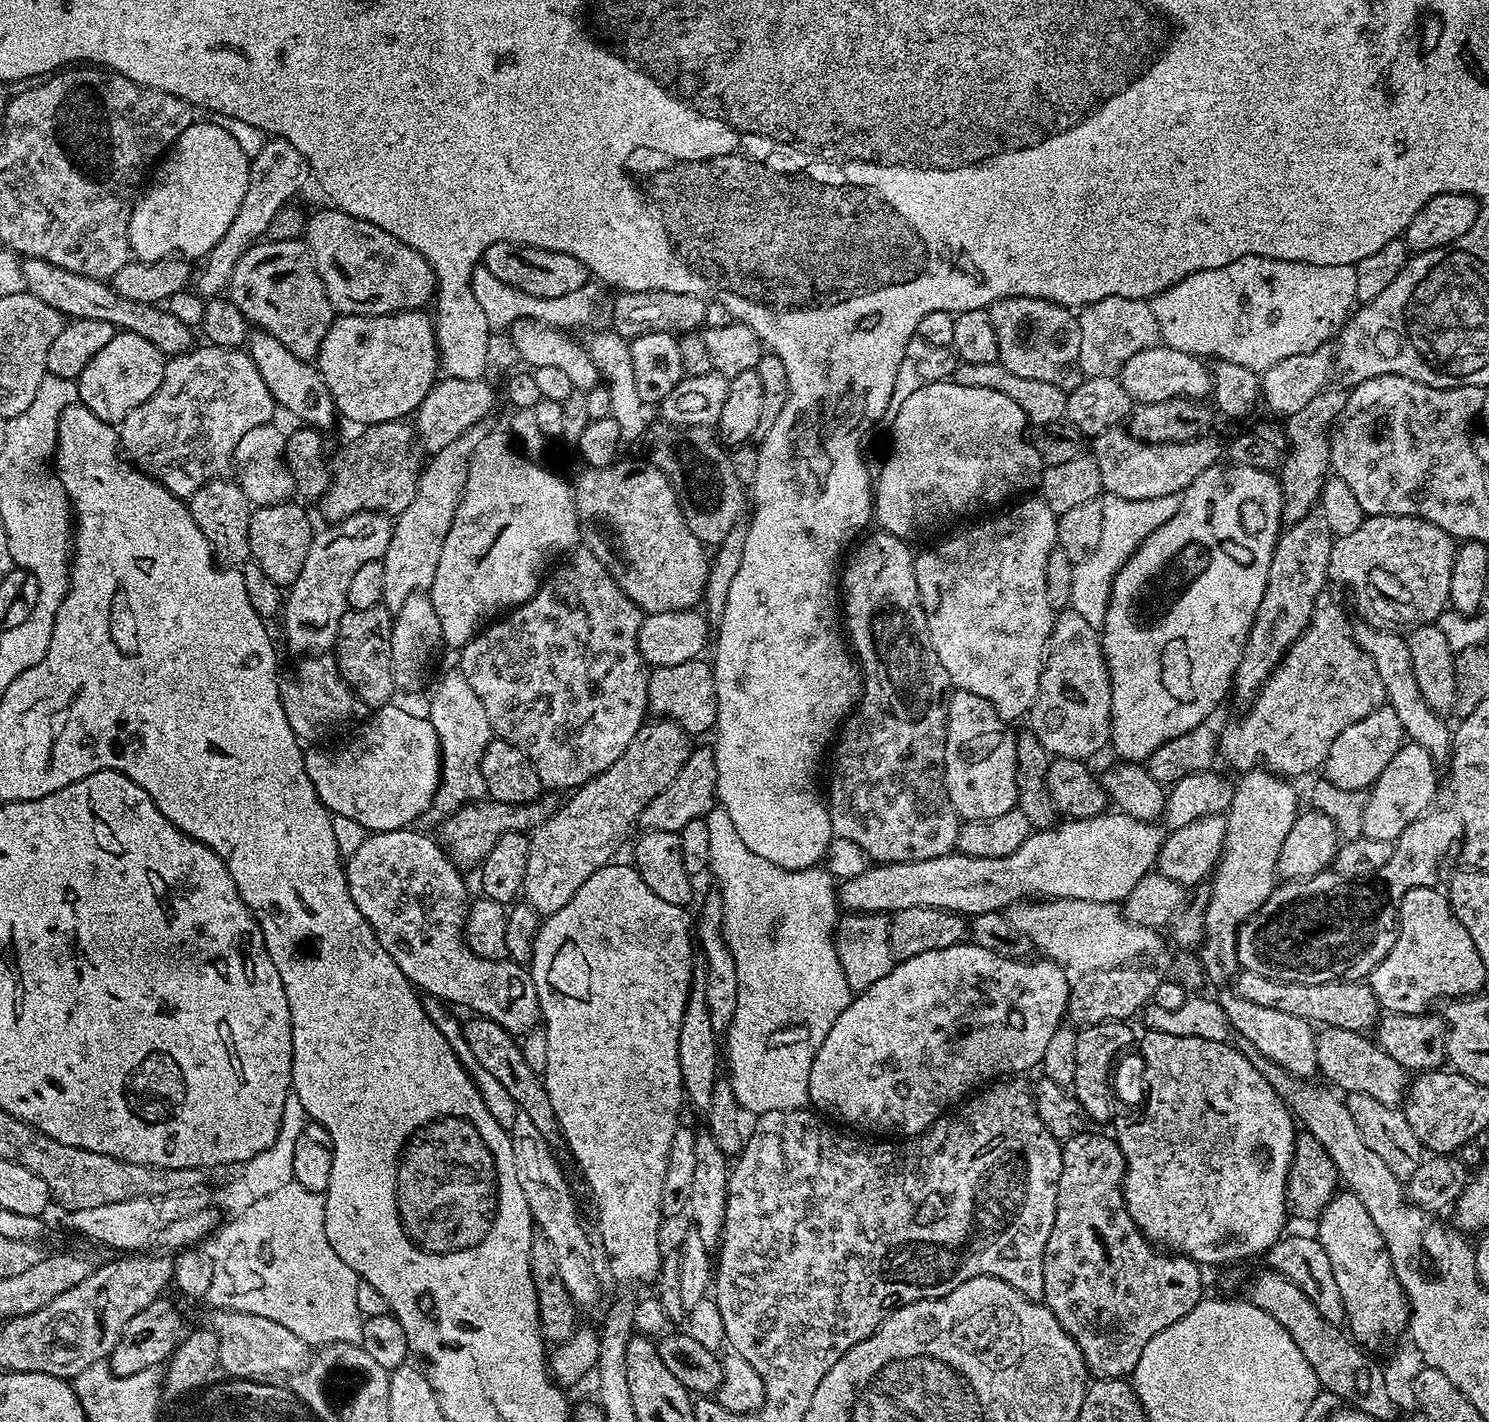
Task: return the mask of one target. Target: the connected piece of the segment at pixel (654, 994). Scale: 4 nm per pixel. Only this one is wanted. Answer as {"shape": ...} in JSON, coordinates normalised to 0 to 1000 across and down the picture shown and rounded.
{"shape":[[[412,606],[406,610],[402,610],[372,643],[365,645],[359,662],[356,683],[361,699],[364,722],[367,724],[367,752],[364,755],[367,769],[369,771],[372,783],[376,790],[377,801],[381,804],[395,835],[398,838],[398,844],[400,846],[400,858],[403,860],[403,872],[406,874],[406,880],[409,883],[408,892],[414,900],[419,904],[437,904],[443,895],[443,868],[445,863],[445,828],[447,828],[447,817],[450,812],[450,800],[457,790],[457,776],[460,776],[459,759],[455,750],[455,724],[458,724],[458,713],[461,710],[462,698],[465,695],[465,667],[466,669],[466,655],[463,652],[463,644],[460,639],[453,637],[453,634],[445,634],[434,620],[427,613],[424,607]]]}

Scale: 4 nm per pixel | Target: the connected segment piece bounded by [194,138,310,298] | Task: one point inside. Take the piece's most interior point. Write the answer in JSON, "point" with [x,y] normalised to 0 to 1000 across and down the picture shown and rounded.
{"point":[186,122]}

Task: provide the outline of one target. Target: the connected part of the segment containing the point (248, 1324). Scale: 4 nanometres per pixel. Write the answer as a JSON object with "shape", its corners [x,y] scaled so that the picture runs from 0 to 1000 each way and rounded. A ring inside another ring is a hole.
{"shape":[[[145,921],[142,923],[141,933],[146,938],[148,944],[148,962],[153,964],[156,969],[183,969],[187,965],[198,966],[206,960],[208,956],[208,946],[200,941],[197,936],[193,935],[187,930],[176,927],[172,924]]]}

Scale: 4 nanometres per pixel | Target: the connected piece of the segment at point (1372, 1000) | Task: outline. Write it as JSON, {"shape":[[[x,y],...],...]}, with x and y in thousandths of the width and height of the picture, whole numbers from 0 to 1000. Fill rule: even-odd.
{"shape":[[[833,682],[830,685],[829,695],[833,700],[839,702],[839,705],[845,705],[845,707],[853,707],[854,710],[861,710],[861,713],[871,714],[884,722],[901,723],[907,726],[921,724],[928,712],[921,694],[912,689],[894,689],[887,692],[878,692],[864,691],[856,686],[848,688],[848,685]]]}

